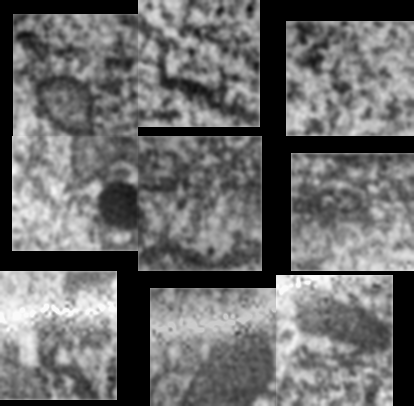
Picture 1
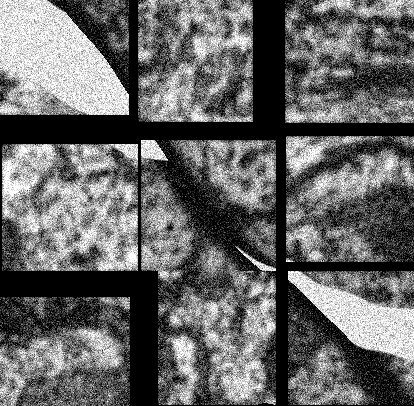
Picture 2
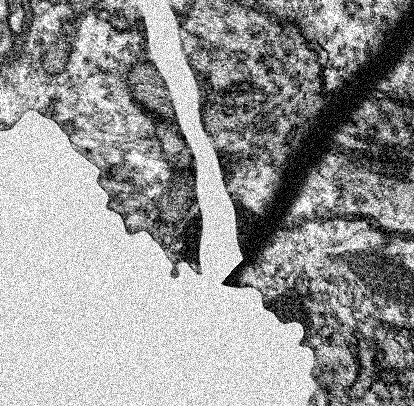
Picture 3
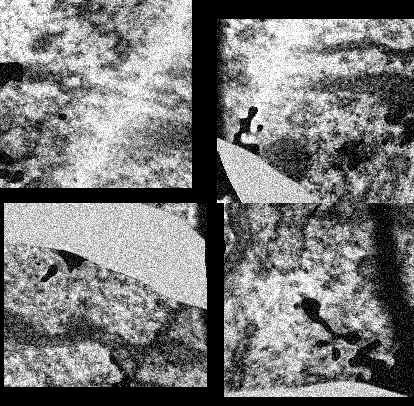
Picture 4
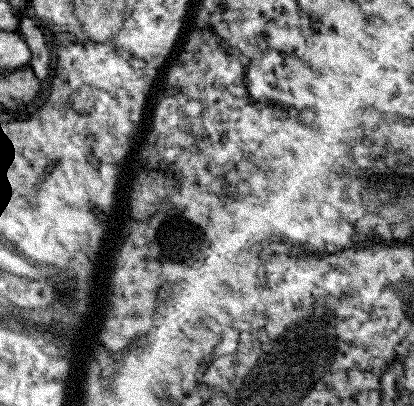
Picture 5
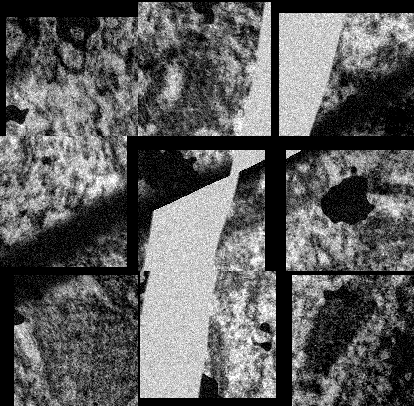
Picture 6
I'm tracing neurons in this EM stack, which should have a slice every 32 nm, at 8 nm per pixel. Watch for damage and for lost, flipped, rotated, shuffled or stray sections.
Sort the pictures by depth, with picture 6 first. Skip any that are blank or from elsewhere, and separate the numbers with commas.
6, 4, 2, 3, 5, 1

